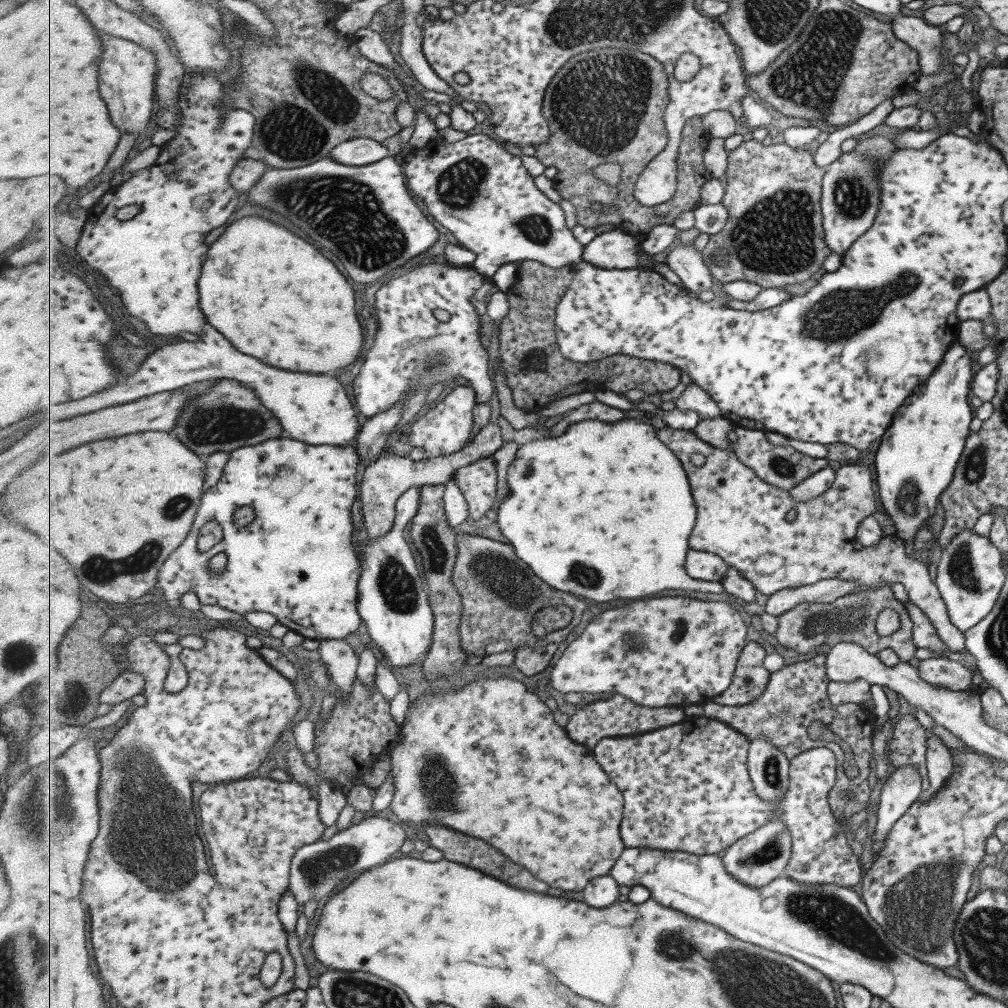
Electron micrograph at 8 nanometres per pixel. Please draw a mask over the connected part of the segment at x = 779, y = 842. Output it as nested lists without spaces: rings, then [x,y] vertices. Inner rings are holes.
[[[771,819],[750,835],[740,838],[725,851],[726,869],[741,882],[752,887],[767,886],[776,878],[785,876],[793,855],[794,836],[783,819]]]

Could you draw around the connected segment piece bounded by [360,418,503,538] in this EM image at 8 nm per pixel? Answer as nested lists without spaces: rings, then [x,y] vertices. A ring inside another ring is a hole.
[[[494,418],[484,430],[475,436],[469,446],[459,453],[415,461],[405,456],[385,452],[378,458],[378,461],[367,466],[360,482],[363,524],[366,527],[364,534],[370,538],[381,538],[389,534],[395,526],[398,500],[413,486],[446,484],[460,468],[473,464],[486,456],[493,456],[501,446],[503,446],[501,428]]]

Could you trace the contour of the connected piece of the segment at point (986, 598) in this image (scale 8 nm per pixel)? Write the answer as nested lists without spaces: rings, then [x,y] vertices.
[[[972,528],[960,530],[940,555],[934,585],[944,602],[949,622],[963,633],[985,618],[995,604],[1006,576],[1007,559],[987,537],[977,535]]]

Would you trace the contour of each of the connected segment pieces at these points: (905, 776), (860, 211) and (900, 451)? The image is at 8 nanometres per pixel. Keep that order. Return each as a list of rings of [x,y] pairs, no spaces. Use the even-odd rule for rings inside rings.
[[[901,765],[884,778],[876,809],[875,831],[871,852],[873,862],[879,858],[884,840],[893,823],[919,798],[921,793],[918,770],[909,765]]]
[[[881,135],[862,137],[854,149],[841,153],[825,169],[821,186],[821,213],[825,240],[831,253],[841,257],[870,228],[879,204],[878,170],[896,150],[895,145]]]
[[[955,339],[944,351],[939,366],[927,376],[925,382],[916,386],[909,397],[895,411],[894,417],[881,436],[875,452],[873,466],[875,468],[877,494],[880,507],[889,516],[896,528],[894,537],[907,542],[914,539],[921,523],[931,516],[935,510],[935,502],[943,489],[952,481],[955,465],[962,453],[965,439],[970,435],[971,416],[970,397],[971,352]]]

